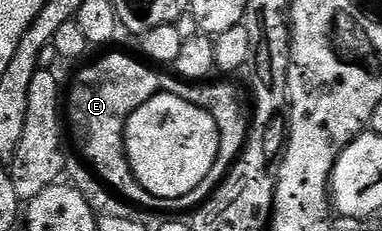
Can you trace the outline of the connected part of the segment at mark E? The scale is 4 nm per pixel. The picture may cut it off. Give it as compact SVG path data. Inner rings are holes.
M111 53L100 61L92 63L75 77L71 85L71 94L66 94L65 105L71 108L69 137L75 140L78 156L95 171L95 176L114 191L120 198L126 199L144 209L157 211L157 199L137 183L129 167L127 151L123 148L123 132L127 129L127 120L149 99L159 93L186 94L188 82L178 76L166 77L166 72L156 71L150 64L144 63L138 56L126 57L123 53Z

